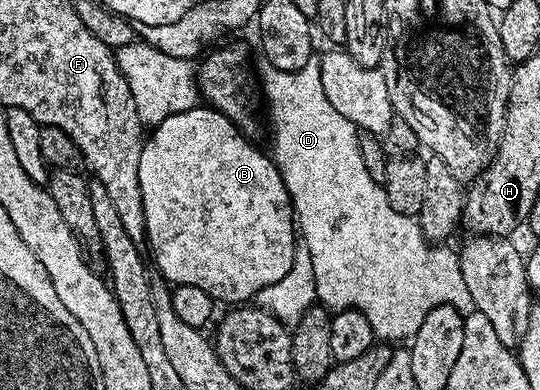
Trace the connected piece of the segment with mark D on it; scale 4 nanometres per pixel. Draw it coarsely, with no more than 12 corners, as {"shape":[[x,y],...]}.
{"shape":[[318,60],[260,72],[317,303],[382,342],[474,313],[360,158]]}

